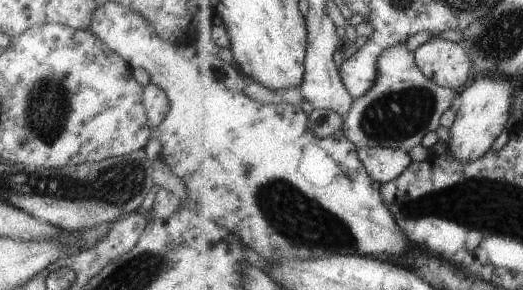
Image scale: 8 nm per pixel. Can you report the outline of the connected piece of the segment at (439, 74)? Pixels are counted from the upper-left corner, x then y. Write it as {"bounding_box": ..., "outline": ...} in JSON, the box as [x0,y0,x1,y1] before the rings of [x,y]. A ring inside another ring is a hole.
{"bounding_box":[414,37,473,92],"outline":[[[435,37],[420,45],[414,53],[422,72],[441,87],[460,92],[470,80],[473,60],[462,42]]]}

